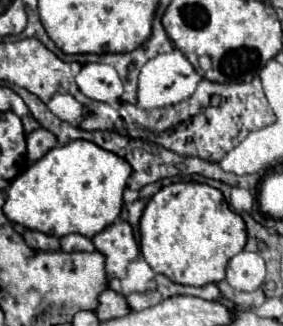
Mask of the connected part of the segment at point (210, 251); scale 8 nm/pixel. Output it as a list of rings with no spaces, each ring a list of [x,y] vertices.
[[[175,182],[163,186],[147,204],[141,216],[141,254],[145,262],[159,274],[165,274],[177,284],[205,286],[211,282],[221,282],[225,278],[225,268],[229,258],[245,248],[247,230],[239,214],[235,214],[223,194],[207,184],[199,182]]]

